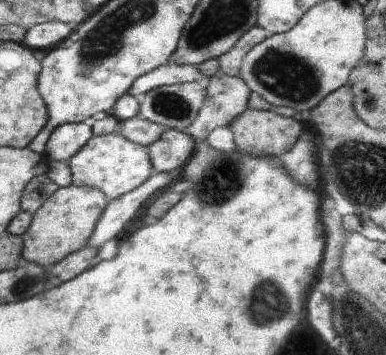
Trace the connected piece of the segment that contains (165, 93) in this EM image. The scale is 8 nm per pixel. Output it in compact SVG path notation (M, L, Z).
M199 82L176 83L158 87L137 96L140 103L137 116L165 129L185 129L196 121L204 99L205 84Z

